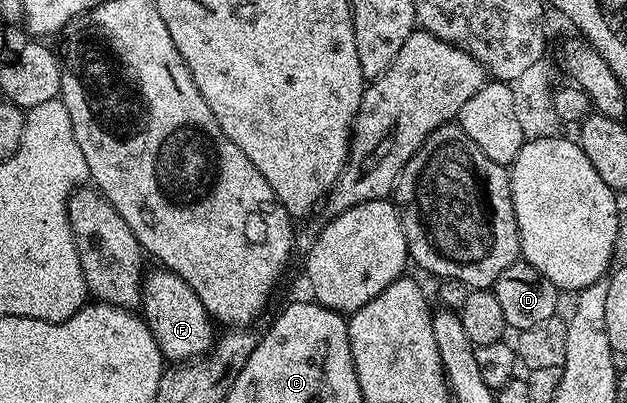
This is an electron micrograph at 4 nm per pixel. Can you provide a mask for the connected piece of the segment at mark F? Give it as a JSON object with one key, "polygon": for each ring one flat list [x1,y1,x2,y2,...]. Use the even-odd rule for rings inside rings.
{"polygon":[[163,267,157,270,157,273,149,272,142,285,142,316,148,322,148,330,154,335,161,353,169,362,183,363,205,356,214,345,213,318,209,317,206,307,202,307,202,299,194,295,192,288,177,273]]}

